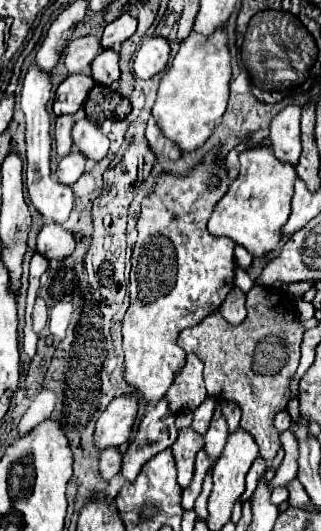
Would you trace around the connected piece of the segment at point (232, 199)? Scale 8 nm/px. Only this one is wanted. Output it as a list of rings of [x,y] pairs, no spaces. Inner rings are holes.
[[[255,147],[241,153],[241,173],[209,217],[209,233],[215,237],[227,237],[237,245],[243,245],[253,257],[263,257],[275,251],[281,241],[281,229],[291,213],[295,179],[295,169],[277,161],[269,147]]]

